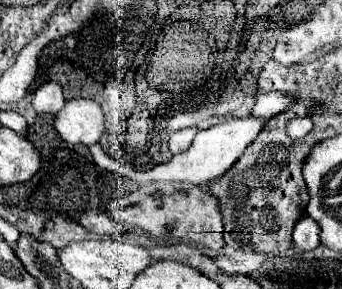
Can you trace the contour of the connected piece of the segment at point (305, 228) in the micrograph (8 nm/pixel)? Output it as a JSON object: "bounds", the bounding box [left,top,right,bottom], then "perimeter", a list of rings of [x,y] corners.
{"bounds":[292,214,320,250],"perimeter":[[[304,214],[300,218],[300,222],[296,222],[294,232],[292,232],[292,240],[300,250],[314,250],[320,246],[320,224]]]}

